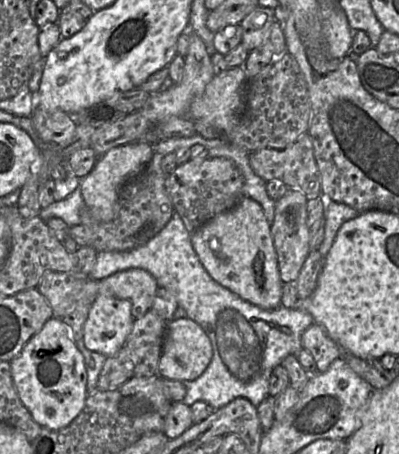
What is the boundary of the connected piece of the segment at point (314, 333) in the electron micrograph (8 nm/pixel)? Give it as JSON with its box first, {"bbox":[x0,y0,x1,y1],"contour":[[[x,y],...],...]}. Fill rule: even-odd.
{"bbox":[301,322,342,373],"contour":[[[315,322],[303,332],[301,345],[314,357],[317,373],[325,372],[335,359],[342,356],[339,345]]]}

